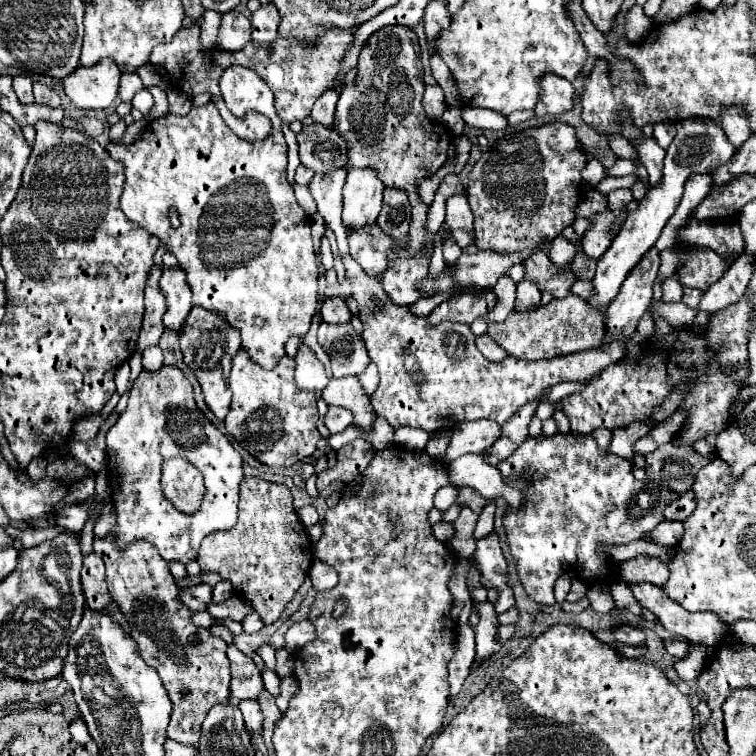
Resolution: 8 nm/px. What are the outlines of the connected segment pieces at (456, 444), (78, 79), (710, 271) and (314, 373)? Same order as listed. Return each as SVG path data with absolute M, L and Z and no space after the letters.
M463 421L453 429L451 443L447 447L445 463L467 453L483 453L501 437L501 425L495 421Z
M111 59L95 67L79 67L63 79L67 97L79 109L107 109L117 97L121 71Z
M677 243L677 247L679 247L677 279L683 287L707 291L731 267L731 261L719 257L711 249L703 249L691 243Z
M301 343L295 361L297 361L295 381L297 381L299 389L322 391L327 386L329 378L323 363L315 357L315 353L305 343Z

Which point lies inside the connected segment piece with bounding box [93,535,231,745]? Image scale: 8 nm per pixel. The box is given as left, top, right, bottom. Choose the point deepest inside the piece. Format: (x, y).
(192, 664)

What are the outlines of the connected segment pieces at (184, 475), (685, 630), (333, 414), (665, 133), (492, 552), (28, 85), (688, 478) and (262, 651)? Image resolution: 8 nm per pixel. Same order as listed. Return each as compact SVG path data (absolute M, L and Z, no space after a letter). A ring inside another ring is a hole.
M181 457L167 459L163 463L161 487L165 497L183 513L195 513L205 495L201 473Z
M631 583L629 587L639 605L647 607L667 631L707 647L721 643L725 625L715 613L689 613L681 605L675 605L661 587L651 583Z
M329 407L323 425L329 429L329 433L341 433L343 429L347 429L351 425L351 413L343 407Z
M659 123L659 125L655 125L653 135L655 135L657 143L659 143L663 149L667 149L667 147L671 145L673 137L675 137L675 127L673 127L671 123Z
M491 531L487 537L477 541L477 549L473 553L473 561L477 571L481 573L481 585L485 589L495 589L499 593L495 601L495 611L505 613L515 605L513 587L509 585L509 571L507 571L507 559L503 557L499 535Z
M17 75L13 79L13 89L15 89L15 95L19 97L21 103L33 103L33 83L29 77Z
M665 443L659 445L653 453L645 455L645 461L647 461L645 473L651 481L659 481L659 461L661 461L661 483L681 495L691 489L695 473L699 473L699 469L707 465L709 459L701 457L691 447Z
M263 645L263 647L259 647L259 657L265 661L265 667L267 669L275 669L275 649L271 647L271 645Z

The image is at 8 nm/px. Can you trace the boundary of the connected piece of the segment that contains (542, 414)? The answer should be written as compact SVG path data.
M543 401L541 405L539 405L539 409L537 409L535 416L539 417L541 421L545 421L545 419L549 419L549 417L553 417L553 413L555 411L561 411L563 407L561 407L561 403L557 401L557 403L549 403L549 401Z

